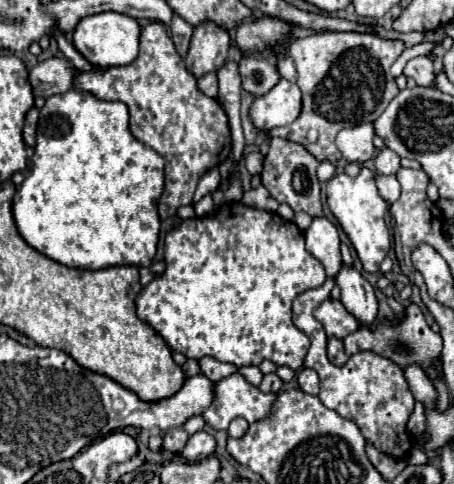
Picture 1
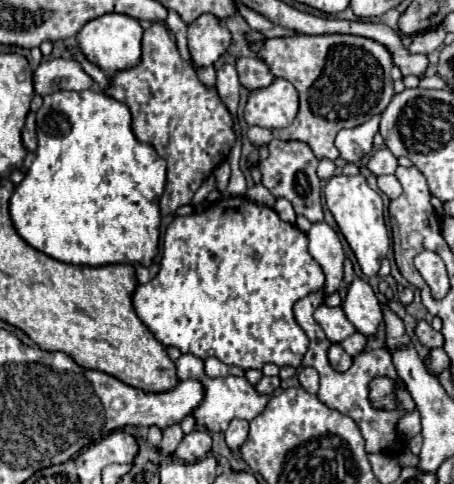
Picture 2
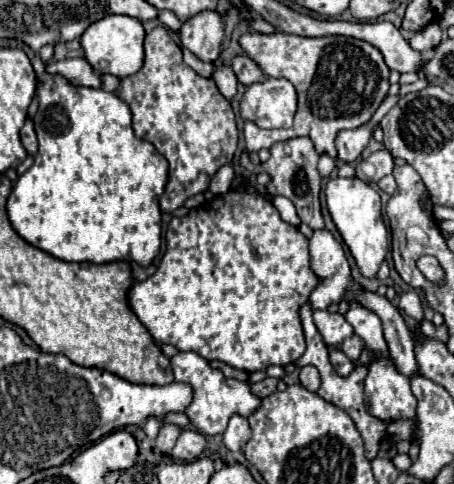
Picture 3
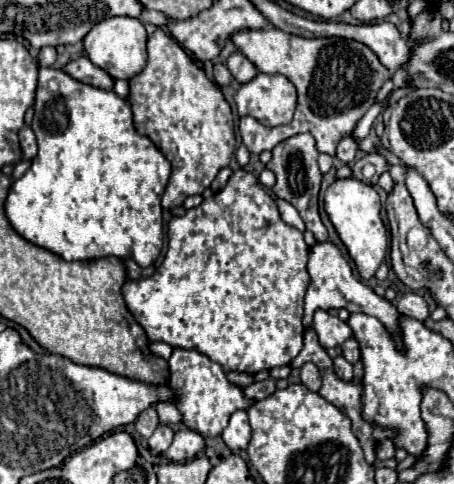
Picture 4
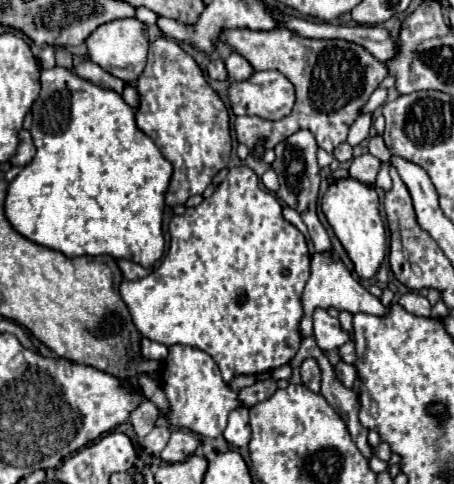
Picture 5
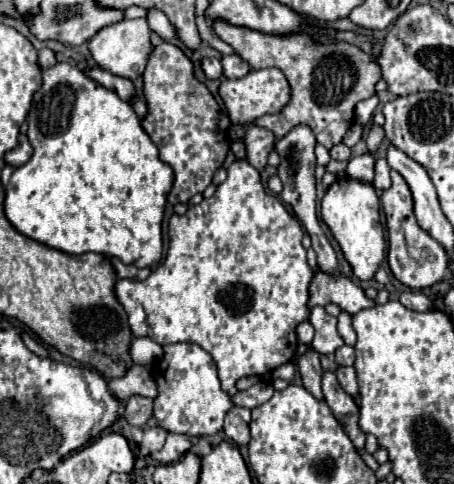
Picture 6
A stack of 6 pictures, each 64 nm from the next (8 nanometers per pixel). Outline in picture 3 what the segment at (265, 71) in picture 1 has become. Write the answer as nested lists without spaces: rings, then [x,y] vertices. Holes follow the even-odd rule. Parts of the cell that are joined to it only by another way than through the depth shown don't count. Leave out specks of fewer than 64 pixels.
[[[244,54],[232,58],[232,70],[234,70],[238,82],[242,82],[244,86],[250,86],[254,82],[262,82],[266,78],[264,72],[258,68],[258,64]]]

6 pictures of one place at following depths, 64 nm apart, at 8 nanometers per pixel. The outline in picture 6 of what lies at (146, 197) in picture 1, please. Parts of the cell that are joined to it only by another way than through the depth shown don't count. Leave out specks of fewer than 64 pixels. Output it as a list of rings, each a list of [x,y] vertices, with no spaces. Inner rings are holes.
[[[58,62],[44,70],[42,86],[32,96],[28,140],[34,154],[26,164],[14,170],[4,200],[6,218],[18,232],[68,254],[98,252],[116,256],[136,268],[150,268],[160,262],[162,218],[174,172],[158,158],[158,148],[144,132],[140,118],[128,102],[120,100],[116,92],[100,86],[68,62]]]

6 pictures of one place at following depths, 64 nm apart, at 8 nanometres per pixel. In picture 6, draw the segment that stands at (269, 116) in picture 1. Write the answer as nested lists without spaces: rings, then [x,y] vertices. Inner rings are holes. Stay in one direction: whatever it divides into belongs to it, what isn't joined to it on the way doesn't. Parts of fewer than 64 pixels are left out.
[[[262,68],[262,70],[250,70],[246,76],[236,80],[222,80],[218,94],[224,102],[230,122],[238,126],[248,126],[264,114],[280,112],[290,100],[290,84],[278,68]]]

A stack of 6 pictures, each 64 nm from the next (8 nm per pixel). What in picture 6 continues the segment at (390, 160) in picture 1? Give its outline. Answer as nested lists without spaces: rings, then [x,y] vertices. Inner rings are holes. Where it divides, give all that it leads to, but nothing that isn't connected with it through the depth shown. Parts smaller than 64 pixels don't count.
[[[362,154],[362,156],[350,158],[346,174],[350,178],[354,178],[354,180],[370,184],[374,180],[374,158],[370,154]]]

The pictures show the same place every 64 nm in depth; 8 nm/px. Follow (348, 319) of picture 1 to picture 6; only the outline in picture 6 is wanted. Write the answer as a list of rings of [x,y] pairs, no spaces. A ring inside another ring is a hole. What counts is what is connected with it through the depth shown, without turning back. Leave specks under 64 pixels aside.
[[[322,306],[312,308],[310,324],[314,326],[314,332],[316,332],[310,346],[318,354],[332,354],[336,348],[340,348],[344,344],[344,340],[340,338],[338,330],[336,330],[336,318],[330,316]]]

